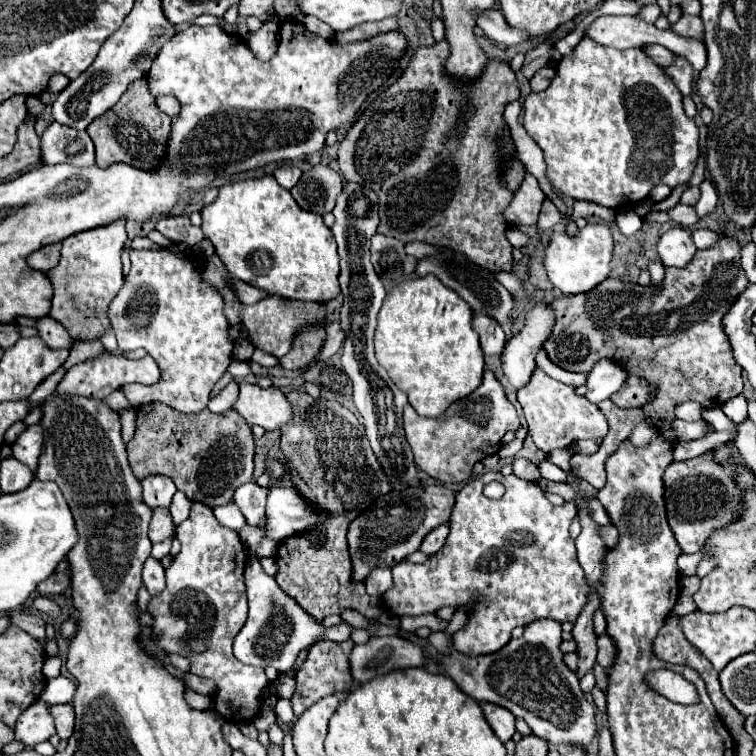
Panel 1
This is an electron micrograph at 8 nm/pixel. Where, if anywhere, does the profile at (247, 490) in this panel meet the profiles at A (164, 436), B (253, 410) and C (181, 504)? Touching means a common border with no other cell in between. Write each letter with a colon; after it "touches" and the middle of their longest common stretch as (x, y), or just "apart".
A: touches (238, 487)
B: apart
C: apart

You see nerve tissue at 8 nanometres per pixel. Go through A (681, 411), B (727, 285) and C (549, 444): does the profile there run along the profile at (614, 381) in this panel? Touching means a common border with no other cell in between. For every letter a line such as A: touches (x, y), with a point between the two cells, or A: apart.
A: apart
B: touches (612, 361)
C: touches (589, 401)

